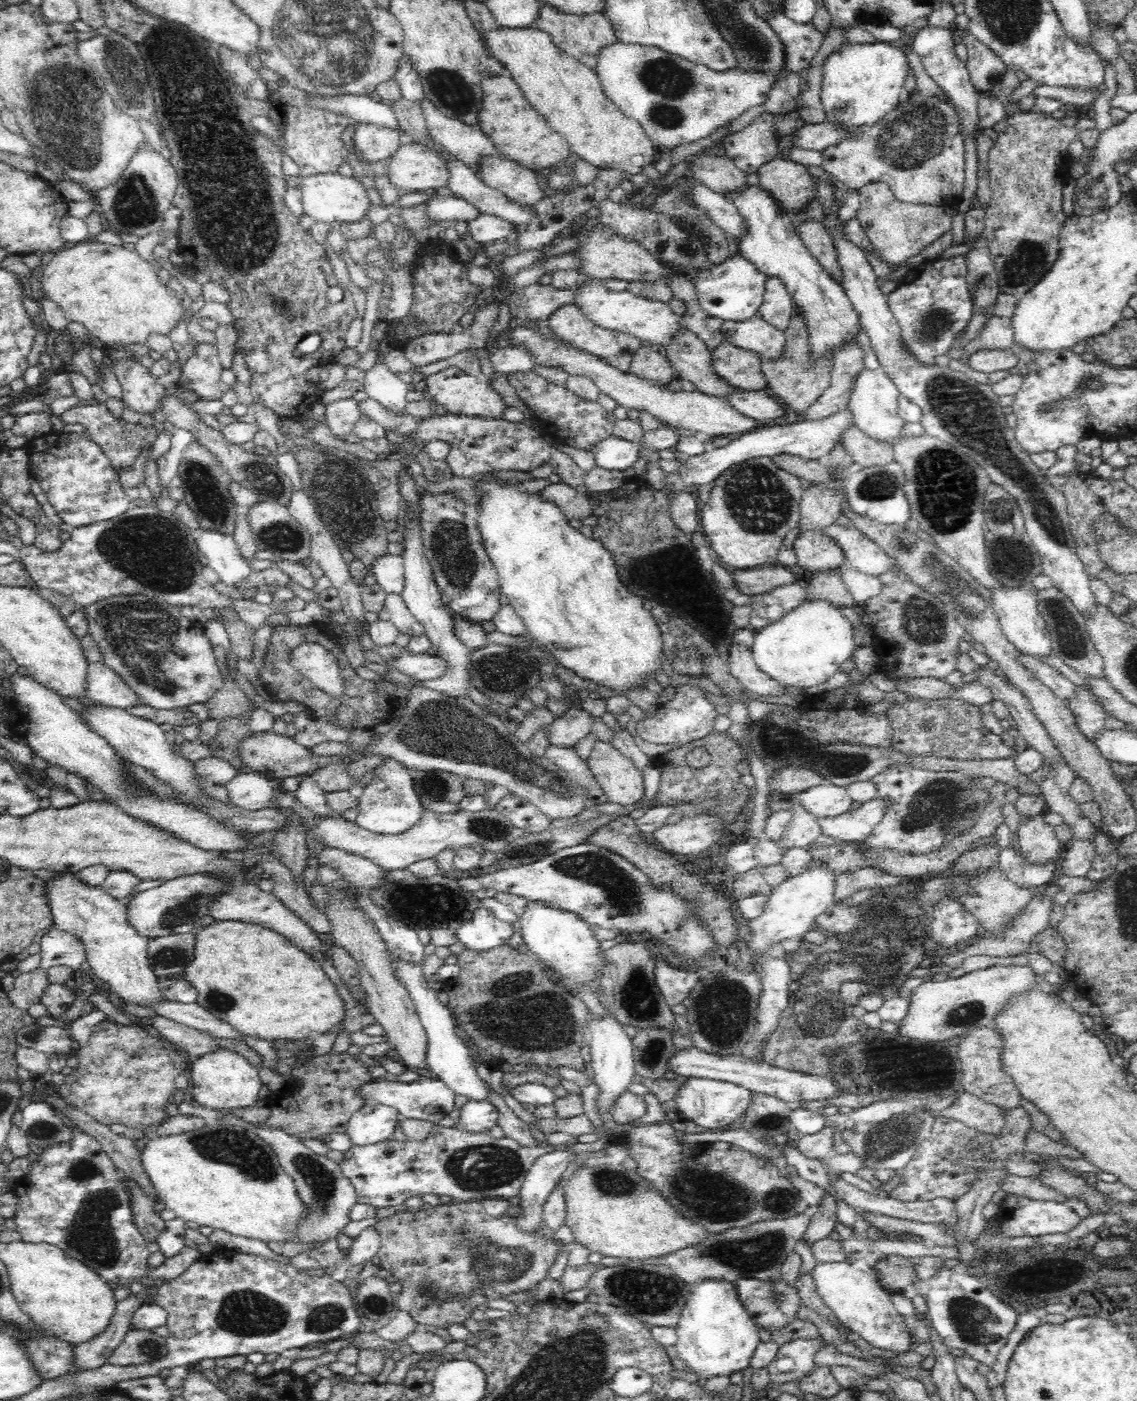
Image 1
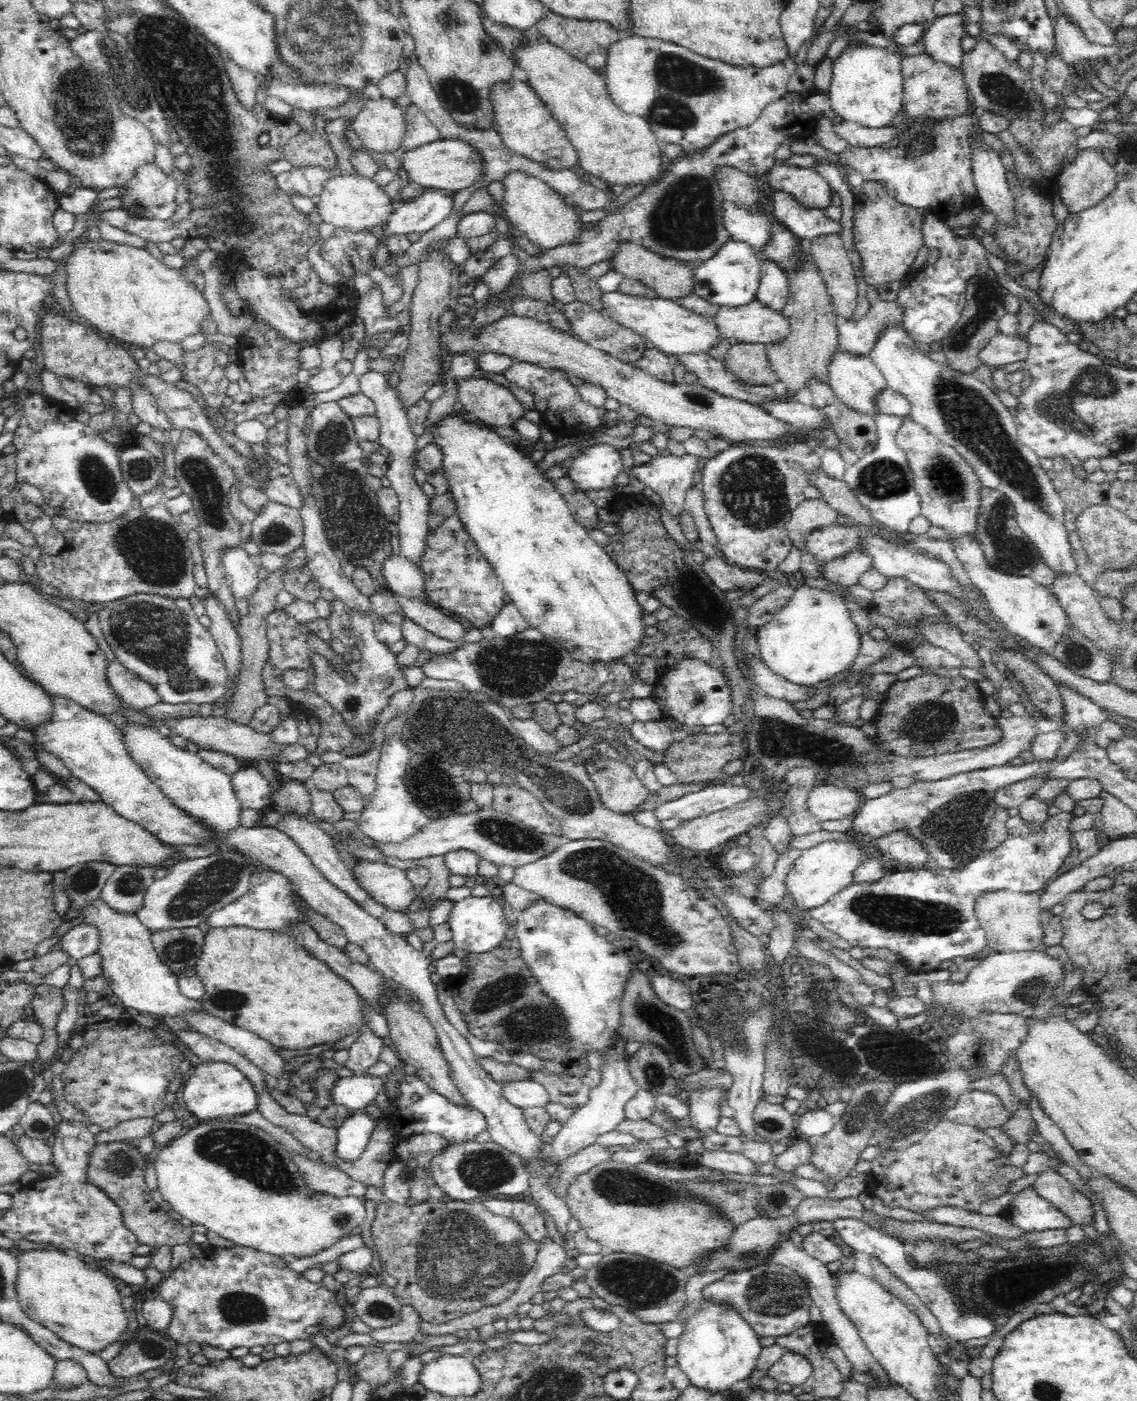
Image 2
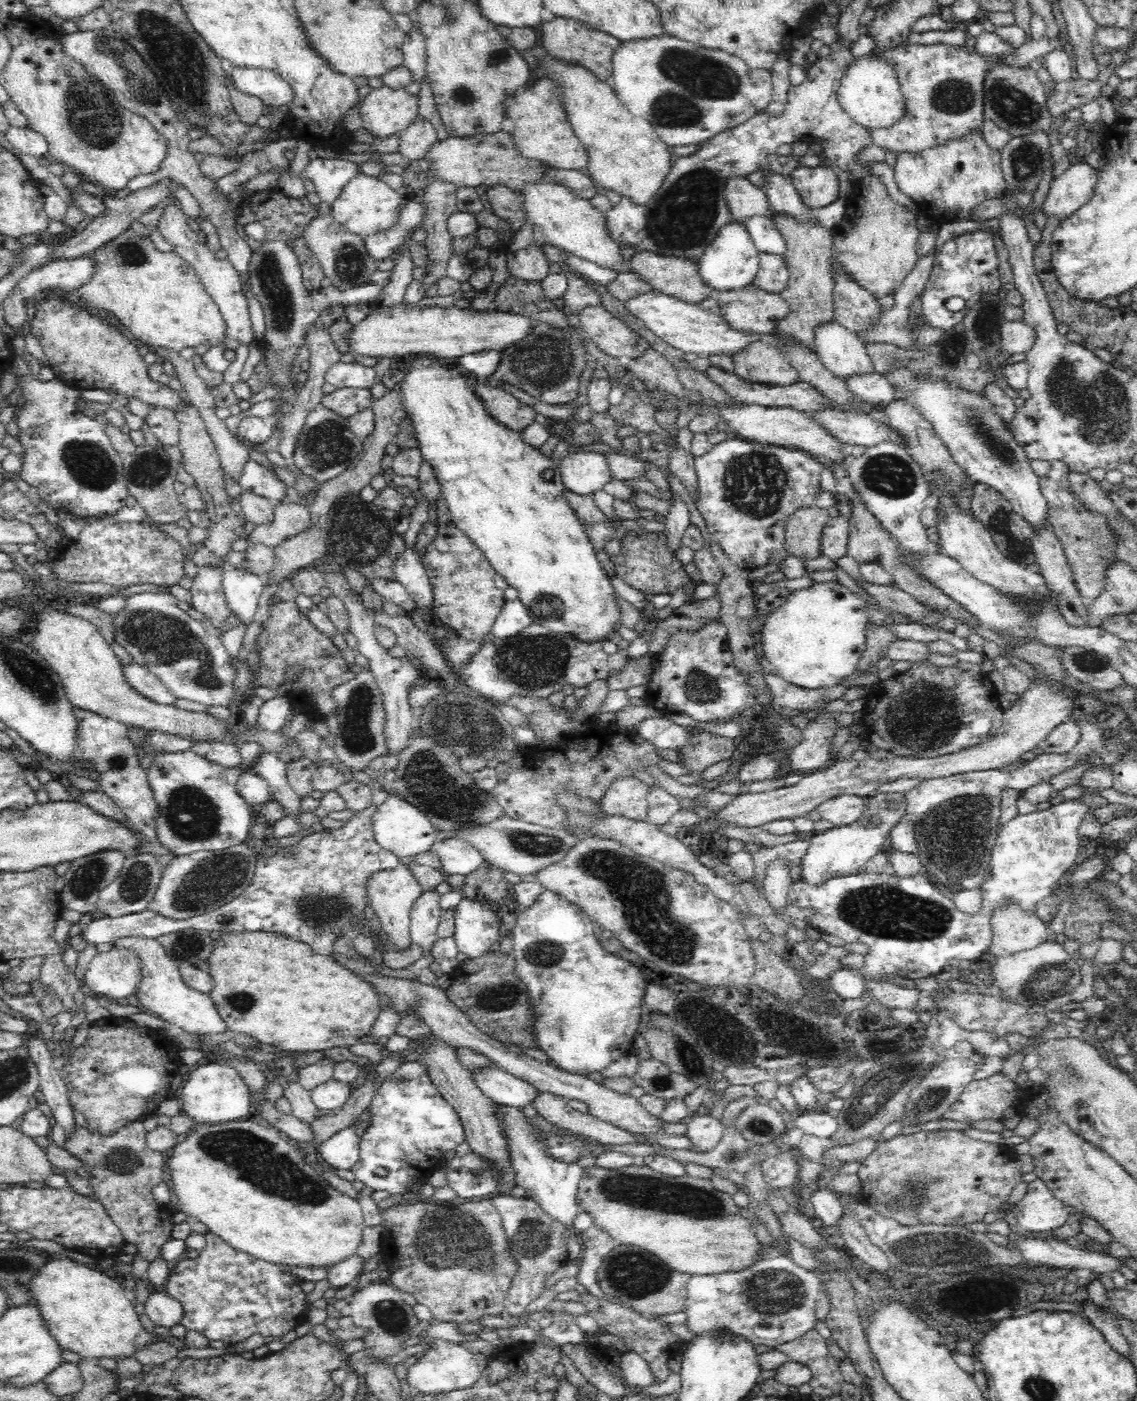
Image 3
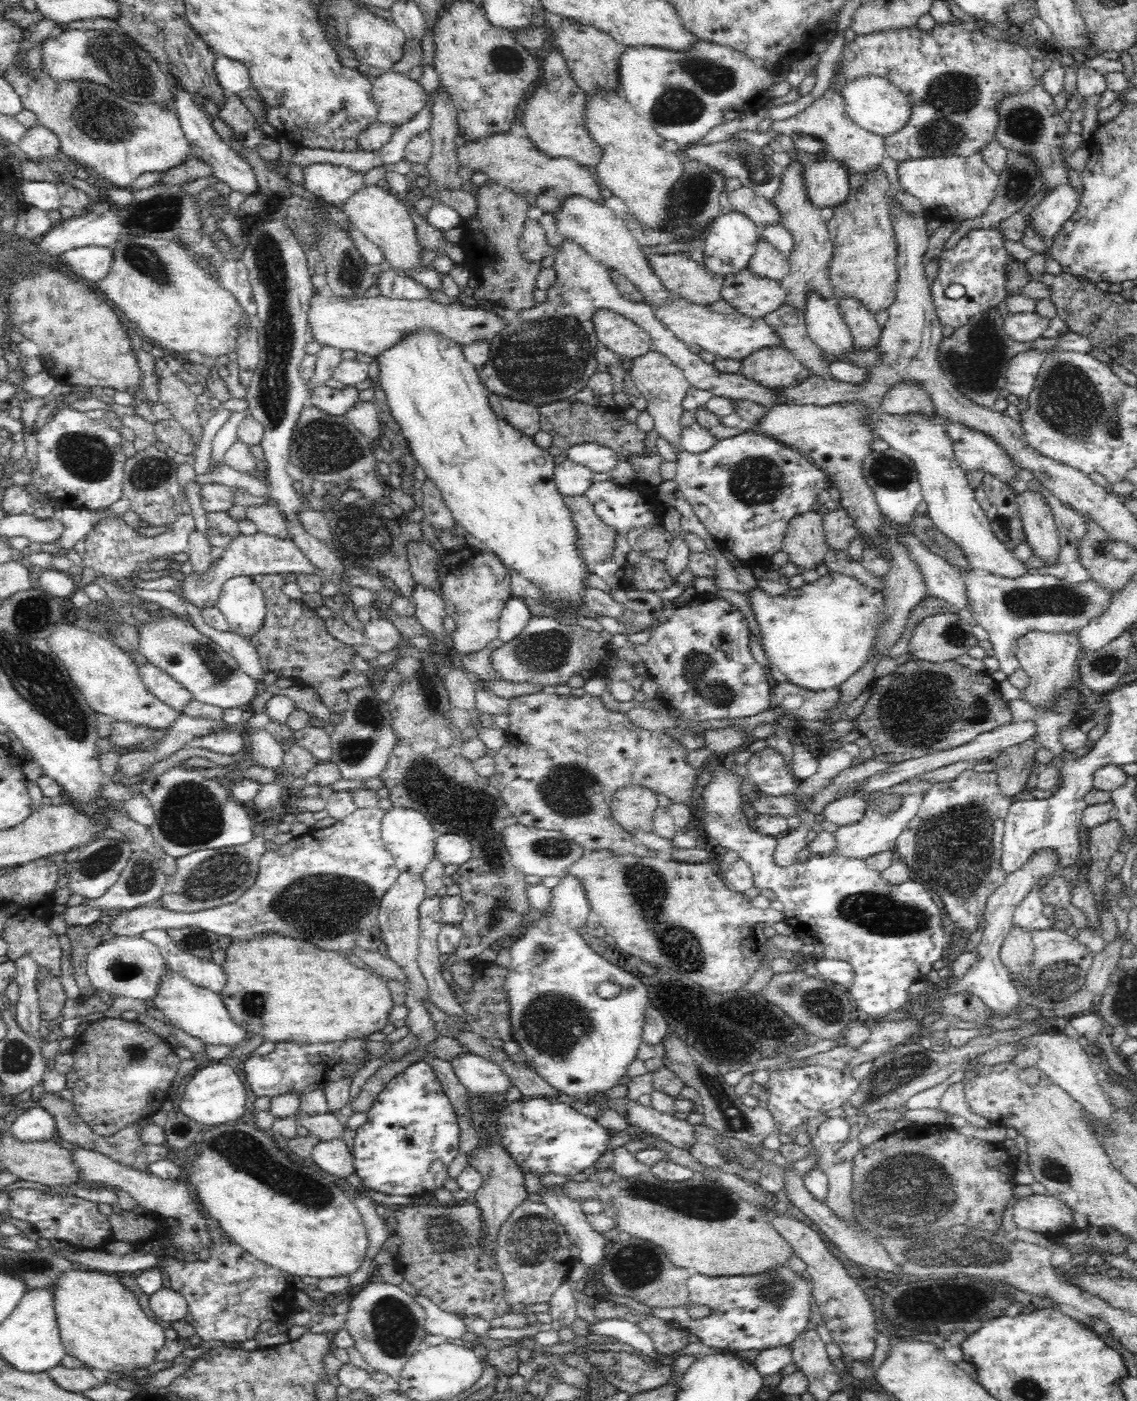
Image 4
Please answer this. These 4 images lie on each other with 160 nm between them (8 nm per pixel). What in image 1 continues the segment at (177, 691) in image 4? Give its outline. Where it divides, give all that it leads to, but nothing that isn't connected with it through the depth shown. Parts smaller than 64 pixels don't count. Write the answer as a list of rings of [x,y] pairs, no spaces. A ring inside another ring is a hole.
[[[102,662],[90,663],[86,676],[86,696],[98,705],[127,709],[142,705],[130,685]]]

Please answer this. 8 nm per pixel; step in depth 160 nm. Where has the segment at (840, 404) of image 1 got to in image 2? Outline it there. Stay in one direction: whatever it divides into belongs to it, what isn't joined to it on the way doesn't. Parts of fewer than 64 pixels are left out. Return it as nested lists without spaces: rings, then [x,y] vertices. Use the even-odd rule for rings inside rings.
[[[868,286],[866,290],[866,296],[870,302],[870,308],[868,313],[859,320],[853,321],[846,318],[840,318],[837,316],[837,329],[839,334],[839,346],[840,349],[852,354],[852,355],[869,355],[876,340],[878,340],[878,334],[886,328],[886,326],[903,326],[903,306],[897,300],[885,301],[879,296],[880,289],[872,288]]]

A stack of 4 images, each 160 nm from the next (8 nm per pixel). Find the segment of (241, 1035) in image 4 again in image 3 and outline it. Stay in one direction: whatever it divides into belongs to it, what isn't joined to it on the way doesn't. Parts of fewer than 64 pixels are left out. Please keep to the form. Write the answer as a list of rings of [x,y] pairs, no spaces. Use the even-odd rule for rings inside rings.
[[[140,935],[118,938],[114,947],[134,949],[140,957],[142,980],[132,998],[134,1005],[143,1011],[158,1016],[170,1024],[176,1024],[190,1034],[222,1034],[227,1031],[226,1021],[222,1020],[209,994],[202,994],[186,985],[179,971],[180,965],[174,962],[158,939]]]

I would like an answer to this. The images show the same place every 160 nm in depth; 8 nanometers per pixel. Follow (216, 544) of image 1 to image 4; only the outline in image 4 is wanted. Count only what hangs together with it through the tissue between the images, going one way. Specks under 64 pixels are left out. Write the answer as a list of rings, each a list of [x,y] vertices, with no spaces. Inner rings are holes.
[[[251,577],[228,579],[216,606],[223,612],[229,631],[247,639],[260,630],[266,616],[264,594]]]

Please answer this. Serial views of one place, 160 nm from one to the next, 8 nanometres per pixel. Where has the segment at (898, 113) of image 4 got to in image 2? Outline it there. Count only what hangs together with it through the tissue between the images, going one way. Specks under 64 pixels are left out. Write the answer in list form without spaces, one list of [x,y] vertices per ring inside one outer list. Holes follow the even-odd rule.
[[[860,44],[847,47],[833,60],[833,77],[829,86],[830,104],[842,120],[866,128],[882,128],[891,124],[903,106],[901,60],[882,47]]]

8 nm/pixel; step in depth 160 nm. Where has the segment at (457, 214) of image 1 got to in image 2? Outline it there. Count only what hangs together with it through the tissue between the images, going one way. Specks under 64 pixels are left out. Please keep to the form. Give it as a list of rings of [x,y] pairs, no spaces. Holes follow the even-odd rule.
[[[421,190],[411,200],[398,202],[393,212],[382,226],[380,242],[388,236],[426,232],[440,224],[453,211],[453,197],[442,190]]]

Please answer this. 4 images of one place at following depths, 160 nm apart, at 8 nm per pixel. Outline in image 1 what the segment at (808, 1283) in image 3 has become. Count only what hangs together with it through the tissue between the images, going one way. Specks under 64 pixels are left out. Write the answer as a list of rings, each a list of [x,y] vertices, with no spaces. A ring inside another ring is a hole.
[[[746,1277],[732,1283],[756,1327],[772,1332],[798,1319],[798,1308],[803,1302],[797,1287],[790,1286],[786,1280],[762,1281]]]

